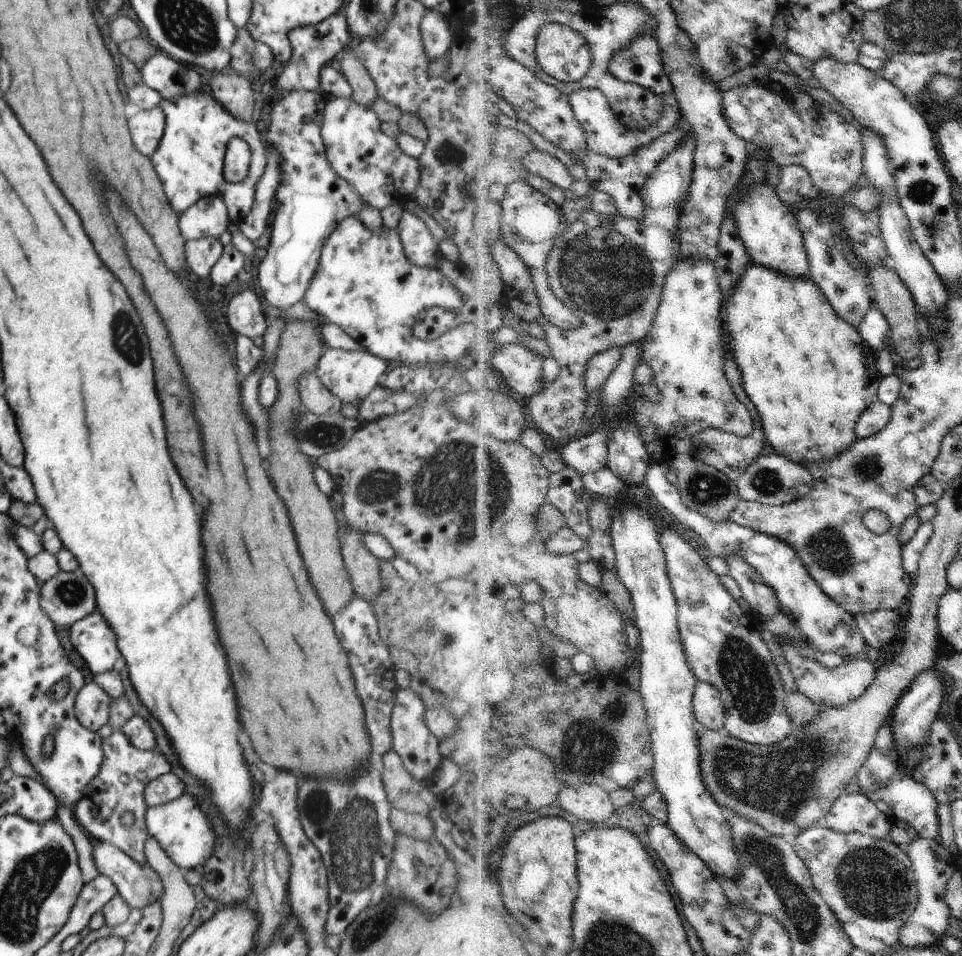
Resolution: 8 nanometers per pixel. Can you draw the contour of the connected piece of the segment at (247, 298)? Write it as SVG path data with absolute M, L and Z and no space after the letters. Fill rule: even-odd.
M246 289L239 292L228 302L228 322L230 326L246 334L250 338L258 338L266 332L266 317L264 305L258 299L254 290Z

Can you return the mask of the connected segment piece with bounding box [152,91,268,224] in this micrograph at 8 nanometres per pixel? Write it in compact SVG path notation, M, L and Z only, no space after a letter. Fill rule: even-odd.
M206 92L186 94L170 100L162 99L159 106L165 114L165 131L158 148L152 154L152 164L164 182L164 192L176 212L184 212L200 198L220 194L232 223L244 218L254 204L256 182L262 178L267 163L267 142L251 120L240 120ZM233 138L244 140L250 147L250 166L244 182L226 182L223 162L227 146Z

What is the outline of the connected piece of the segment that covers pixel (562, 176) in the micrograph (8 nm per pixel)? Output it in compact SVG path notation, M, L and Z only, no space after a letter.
M534 150L526 159L527 167L536 176L541 176L563 190L571 189L576 181L573 172L559 158Z

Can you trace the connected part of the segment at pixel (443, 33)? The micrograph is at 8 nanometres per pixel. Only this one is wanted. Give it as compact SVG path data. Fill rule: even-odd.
M431 9L421 22L422 40L429 62L444 58L454 40L448 22L442 18L443 15Z

